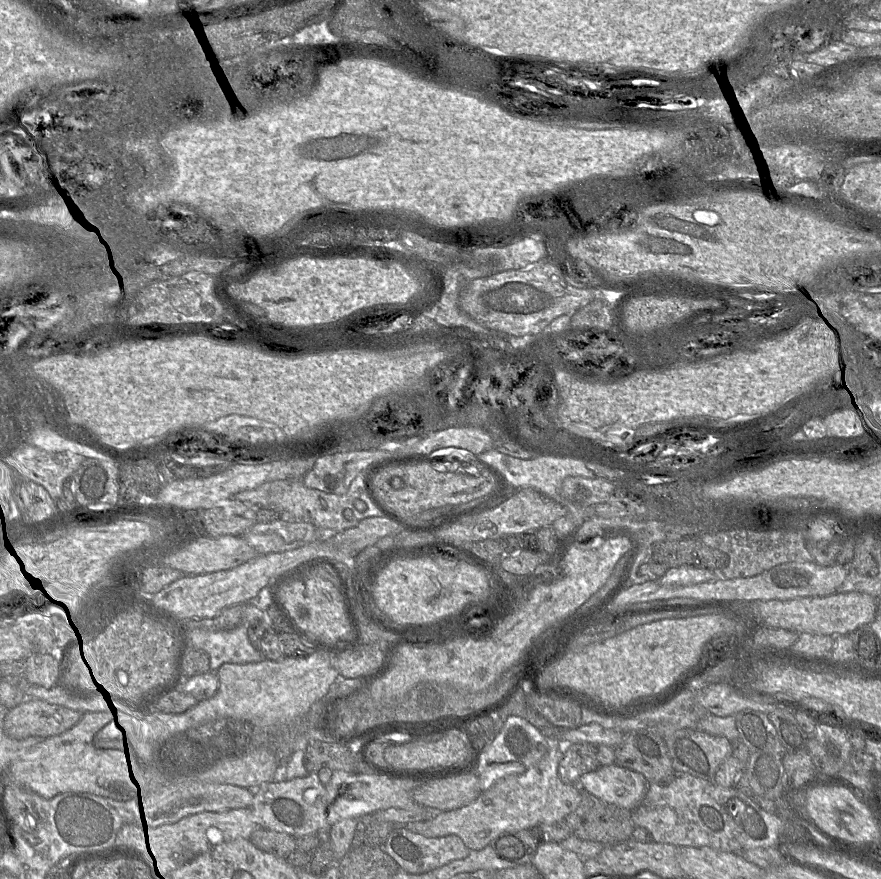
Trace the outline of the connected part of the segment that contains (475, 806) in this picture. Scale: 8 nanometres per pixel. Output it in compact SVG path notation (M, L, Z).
M547 742L548 750L537 764L499 779L463 807L443 811L428 820L409 822L406 827L426 837L457 835L472 851L484 848L503 831L538 827L565 819L580 804L582 791L578 783L567 783L558 773L559 763L570 743Z

